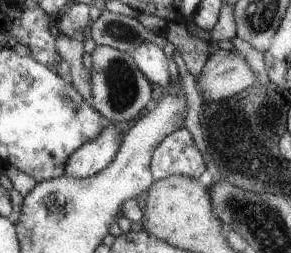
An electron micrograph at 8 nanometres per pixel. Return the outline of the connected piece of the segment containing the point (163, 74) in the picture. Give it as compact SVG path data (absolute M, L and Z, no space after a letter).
M152 42L141 43L141 46L132 54L139 70L152 84L158 84L164 90L169 88L169 59L163 48Z

